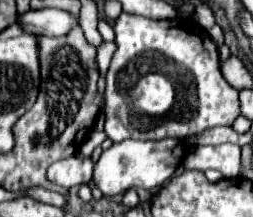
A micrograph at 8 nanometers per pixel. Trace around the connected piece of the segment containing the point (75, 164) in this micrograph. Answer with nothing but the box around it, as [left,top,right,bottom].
[47,152,93,186]

